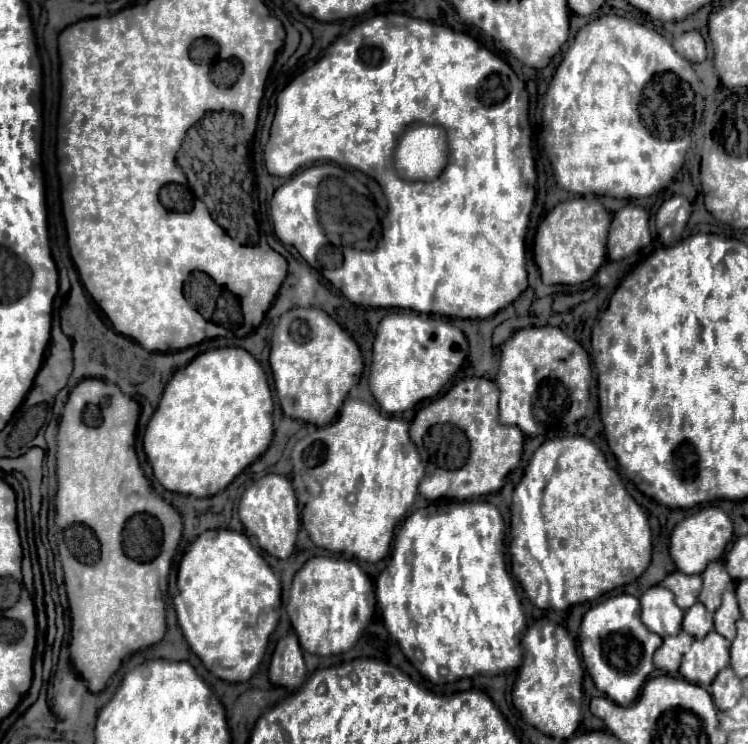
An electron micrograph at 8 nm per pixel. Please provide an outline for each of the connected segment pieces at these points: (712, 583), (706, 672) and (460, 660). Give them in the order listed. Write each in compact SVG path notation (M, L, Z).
M710 562L708 568L702 572L702 580L704 580L704 586L698 600L706 606L708 612L714 612L720 604L722 592L728 588L732 578L728 576L722 562Z
M718 632L706 634L702 640L694 640L692 648L684 654L680 664L680 676L702 688L708 688L714 676L730 662L730 642Z
M438 500L438 502L432 502L428 508L420 508L420 510L412 512L404 520L404 524L398 528L388 566L376 580L376 600L382 610L383 623L388 628L389 634L392 634L392 638L400 644L404 656L414 664L414 668L430 682L448 684L448 682L454 682L454 680L466 678L466 676L478 676L478 674L496 676L506 670L516 670L521 665L521 638L522 631L526 628L526 618L524 618L522 604L516 594L514 582L506 570L506 560L504 560L502 550L504 550L504 520L502 520L498 508L486 501Z

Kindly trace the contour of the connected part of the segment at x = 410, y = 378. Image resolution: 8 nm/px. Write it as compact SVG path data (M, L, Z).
M412 310L391 312L380 320L376 330L368 378L370 392L384 412L404 412L426 398L434 398L462 366L466 354L466 336L449 319Z

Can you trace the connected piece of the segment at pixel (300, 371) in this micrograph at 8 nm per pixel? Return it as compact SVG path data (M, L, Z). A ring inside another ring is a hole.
M292 308L280 316L274 328L270 366L284 414L326 426L339 413L350 388L358 383L364 362L358 344L326 312L318 308Z

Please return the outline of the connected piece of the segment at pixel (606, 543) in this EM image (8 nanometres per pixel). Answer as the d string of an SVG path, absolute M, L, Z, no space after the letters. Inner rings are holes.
M580 434L563 435L554 438L554 440L546 440L538 450L535 451L526 468L526 474L522 476L522 480L518 482L518 486L514 488L514 500L512 500L512 522L510 522L510 532L512 532L512 540L510 540L510 564L512 564L512 574L515 579L522 584L524 592L528 594L530 602L538 608L546 608L546 610L568 610L568 606L574 604L584 604L584 602L592 602L598 600L602 594L612 592L620 586L626 586L630 582L634 582L650 564L650 554L652 554L652 534L650 534L650 526L648 526L648 518L644 514L644 510L634 502L634 498L626 492L622 480L612 467L607 463L604 454L600 448L594 446L592 440L584 438Z

